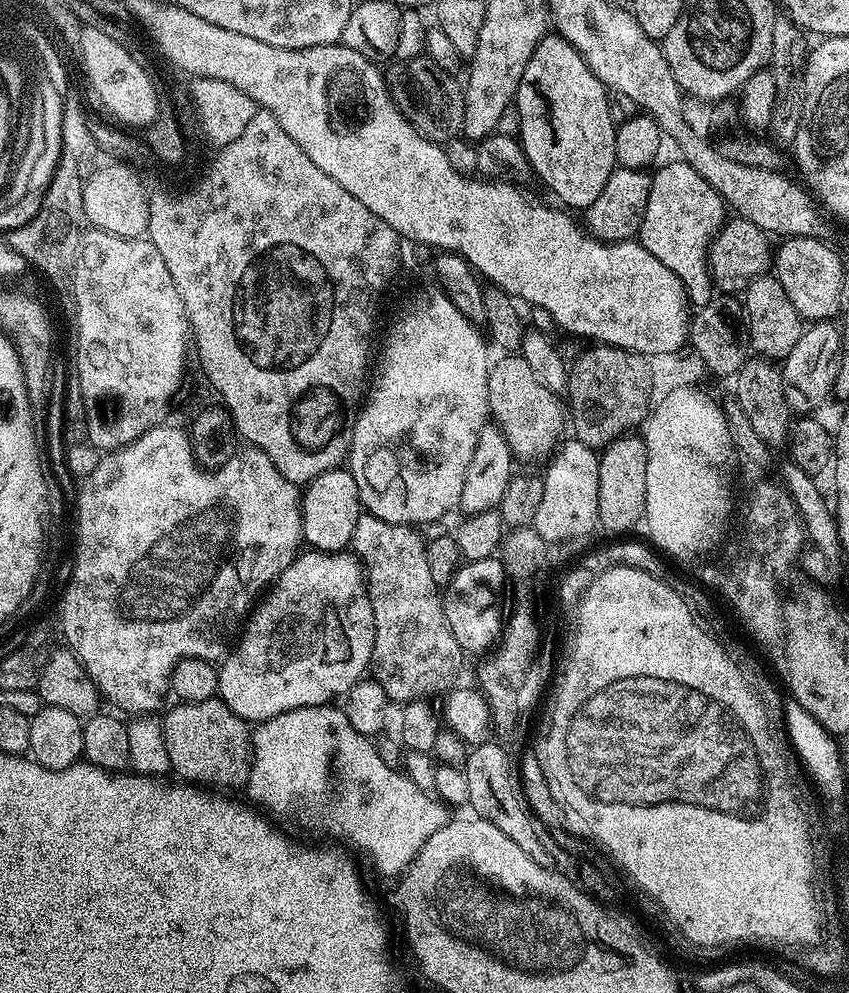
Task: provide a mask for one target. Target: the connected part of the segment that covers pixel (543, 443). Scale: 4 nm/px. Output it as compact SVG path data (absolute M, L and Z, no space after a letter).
M504 354L499 358L501 360L491 361L488 370L488 410L491 419L500 425L500 429L506 434L506 442L510 442L517 457L547 457L565 435L565 405L557 393L546 390L546 386L538 382L534 370L526 366L523 356Z

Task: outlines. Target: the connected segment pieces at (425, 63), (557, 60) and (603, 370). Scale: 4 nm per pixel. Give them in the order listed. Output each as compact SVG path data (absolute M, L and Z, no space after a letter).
M423 54L413 60L393 63L392 66L386 72L388 93L410 126L435 144L443 145L457 139L464 127L464 89L461 81L456 81L453 73L442 70L442 66Z
M549 34L538 42L522 82L516 91L514 107L520 115L521 148L528 159L528 167L561 200L561 205L569 209L586 210L602 194L602 186L618 165L616 163L616 126L612 112L608 109L609 89L591 72L590 66L583 60L582 54L566 38L559 34Z
M597 343L595 346L585 347L582 355L568 369L566 404L570 409L571 431L572 428L576 431L573 432L575 439L582 441L586 446L602 450L618 437L627 436L633 430L639 429L650 415L650 405L654 400L652 392L652 367L641 353L615 348L612 344Z

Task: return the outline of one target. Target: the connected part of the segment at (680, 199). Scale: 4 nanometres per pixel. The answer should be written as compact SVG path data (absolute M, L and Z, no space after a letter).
M684 159L674 160L673 164L661 163L651 173L650 202L646 202L638 242L650 250L666 270L674 270L674 274L678 274L689 305L699 310L714 298L714 285L708 271L708 247L724 225L726 205L702 174L692 170Z

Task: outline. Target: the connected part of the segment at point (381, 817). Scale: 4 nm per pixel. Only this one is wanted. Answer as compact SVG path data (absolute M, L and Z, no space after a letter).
M321 706L318 708L295 708L286 714L278 714L269 720L261 720L251 729L252 733L252 765L256 767L256 776L264 780L264 800L276 808L273 817L282 818L285 812L288 814L283 818L285 821L296 823L300 832L308 836L333 836L336 840L345 840L352 848L357 848L362 855L368 856L368 860L384 876L399 877L404 869L411 864L412 860L420 852L420 847L428 841L430 834L438 830L443 824L448 823L450 812L443 803L440 803L433 795L423 792L414 784L411 778L401 771L400 768L391 768L378 758L378 750L375 743L369 737L358 734L354 726L350 726L350 718L346 718L343 707Z

